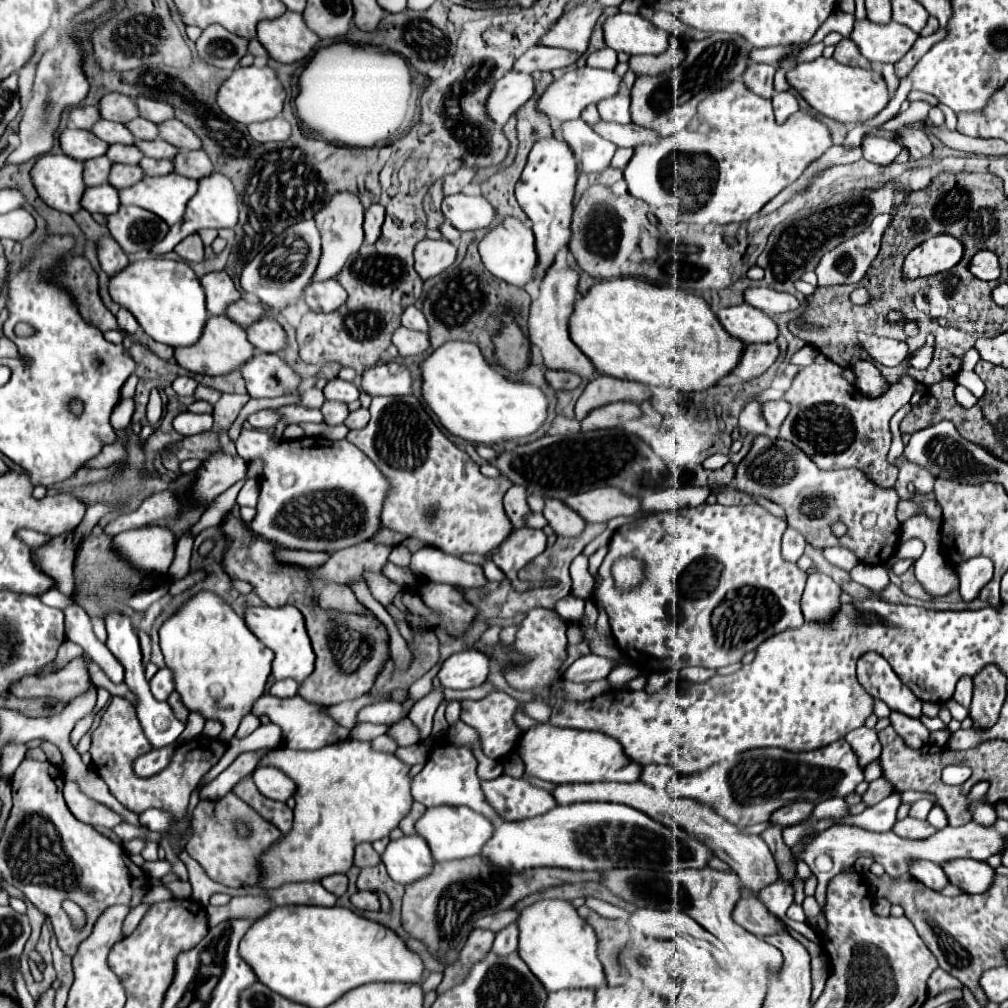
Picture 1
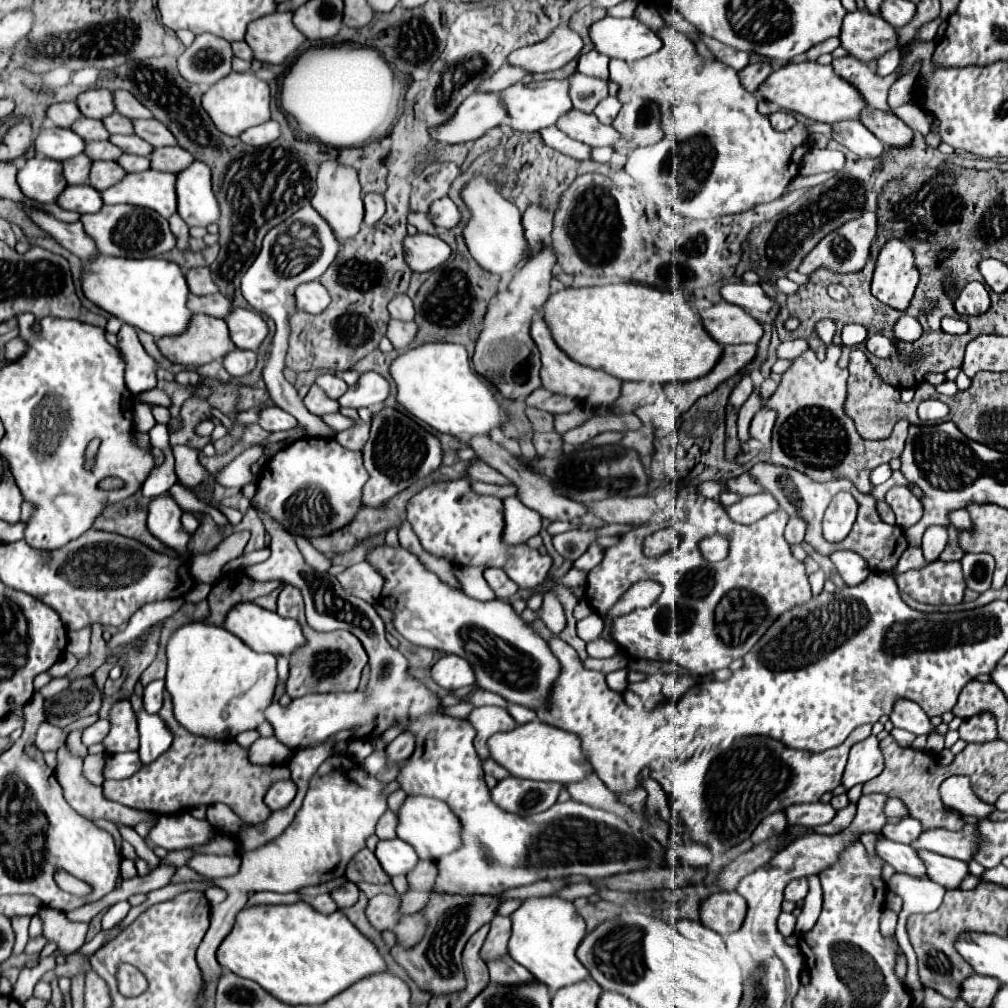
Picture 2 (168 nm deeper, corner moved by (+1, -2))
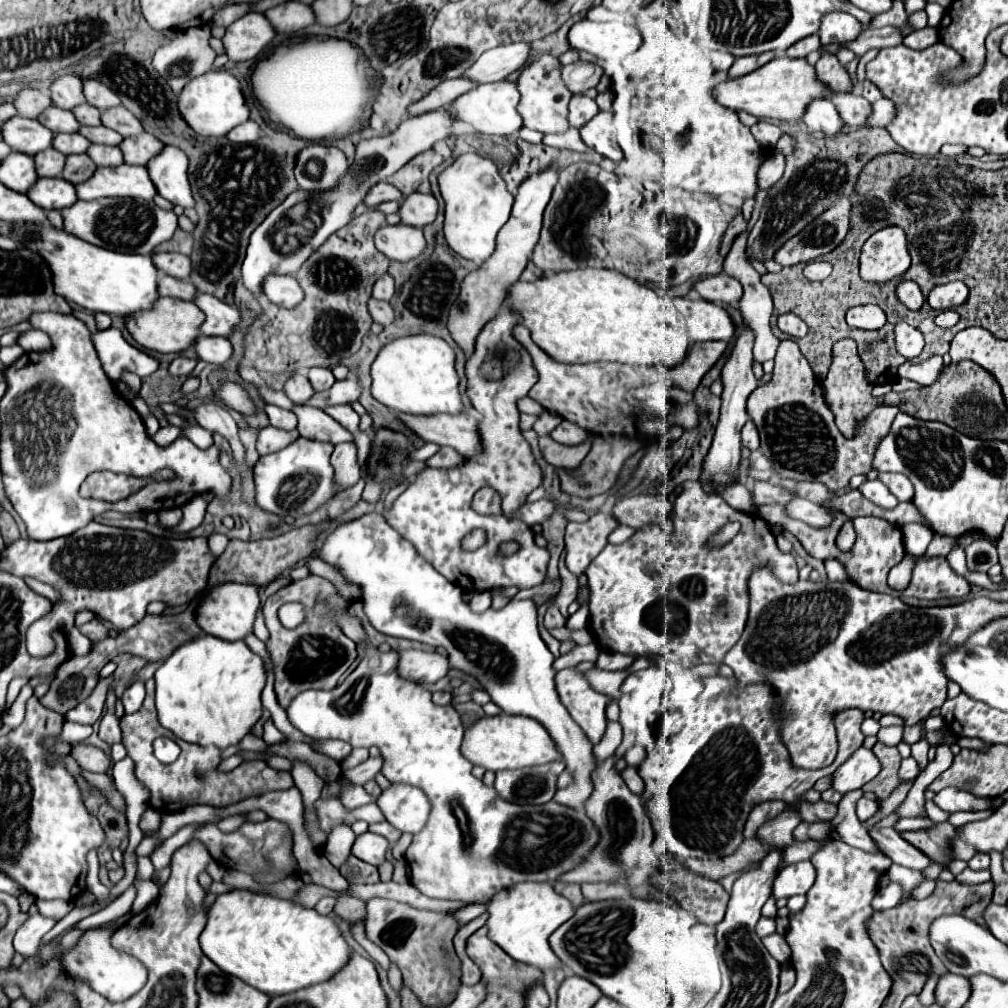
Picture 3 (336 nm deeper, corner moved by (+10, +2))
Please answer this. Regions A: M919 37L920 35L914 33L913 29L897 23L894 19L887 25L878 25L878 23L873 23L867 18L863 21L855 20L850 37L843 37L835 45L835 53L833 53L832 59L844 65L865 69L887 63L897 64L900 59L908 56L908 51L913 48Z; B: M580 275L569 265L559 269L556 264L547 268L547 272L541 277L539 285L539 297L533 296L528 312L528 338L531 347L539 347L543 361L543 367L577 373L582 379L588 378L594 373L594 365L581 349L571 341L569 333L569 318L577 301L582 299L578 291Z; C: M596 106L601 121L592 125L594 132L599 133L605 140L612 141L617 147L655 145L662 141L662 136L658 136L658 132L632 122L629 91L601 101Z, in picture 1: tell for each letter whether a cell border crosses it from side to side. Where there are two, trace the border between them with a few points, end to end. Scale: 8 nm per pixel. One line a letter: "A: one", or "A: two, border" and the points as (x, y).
A: two, border (850, 37), (860, 52), (874, 65)
B: one
C: two, border (601, 120), (620, 123), (632, 122)

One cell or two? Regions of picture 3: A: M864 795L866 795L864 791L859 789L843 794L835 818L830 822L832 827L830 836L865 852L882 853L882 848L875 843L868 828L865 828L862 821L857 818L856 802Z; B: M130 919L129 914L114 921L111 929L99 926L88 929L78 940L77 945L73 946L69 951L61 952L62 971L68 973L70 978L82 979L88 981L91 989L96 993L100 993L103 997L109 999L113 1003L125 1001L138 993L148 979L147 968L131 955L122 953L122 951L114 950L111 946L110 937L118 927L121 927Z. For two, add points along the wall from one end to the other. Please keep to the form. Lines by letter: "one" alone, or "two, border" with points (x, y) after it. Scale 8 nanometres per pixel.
A: one
B: one

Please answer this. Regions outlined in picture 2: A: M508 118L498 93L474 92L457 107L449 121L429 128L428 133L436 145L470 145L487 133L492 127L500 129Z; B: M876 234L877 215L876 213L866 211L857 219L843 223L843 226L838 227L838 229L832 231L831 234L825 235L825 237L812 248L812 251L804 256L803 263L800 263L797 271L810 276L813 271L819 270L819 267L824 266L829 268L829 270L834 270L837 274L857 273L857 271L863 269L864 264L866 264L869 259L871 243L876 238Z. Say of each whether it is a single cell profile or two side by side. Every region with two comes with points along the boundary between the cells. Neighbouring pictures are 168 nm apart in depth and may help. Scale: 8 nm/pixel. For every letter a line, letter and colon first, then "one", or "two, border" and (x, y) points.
A: one
B: one

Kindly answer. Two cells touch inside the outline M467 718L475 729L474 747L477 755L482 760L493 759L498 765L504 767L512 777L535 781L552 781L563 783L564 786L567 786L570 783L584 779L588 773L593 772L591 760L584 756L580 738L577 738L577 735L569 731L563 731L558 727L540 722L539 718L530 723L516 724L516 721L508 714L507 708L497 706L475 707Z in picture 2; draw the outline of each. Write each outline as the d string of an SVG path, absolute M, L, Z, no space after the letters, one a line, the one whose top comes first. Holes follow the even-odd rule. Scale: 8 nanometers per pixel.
M478 706L467 717L475 729L474 747L482 760L488 759L491 752L487 747L491 735L513 731L516 721L508 714L507 708L497 706Z
M539 718L530 723L517 724L513 731L491 735L487 747L491 752L489 758L504 767L512 777L552 781L567 786L593 772L591 760L584 756L580 738L569 731L540 722Z

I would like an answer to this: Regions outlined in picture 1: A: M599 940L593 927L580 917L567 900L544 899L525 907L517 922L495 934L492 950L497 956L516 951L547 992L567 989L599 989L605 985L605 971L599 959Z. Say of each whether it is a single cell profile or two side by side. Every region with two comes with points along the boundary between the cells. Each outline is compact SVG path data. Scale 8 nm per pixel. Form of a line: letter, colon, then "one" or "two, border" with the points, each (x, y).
A: two, border (517, 922), (518, 936), (517, 950)

